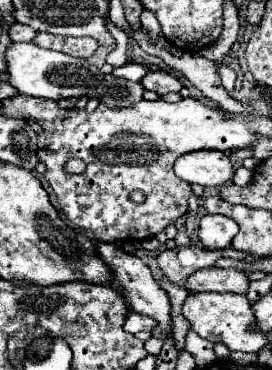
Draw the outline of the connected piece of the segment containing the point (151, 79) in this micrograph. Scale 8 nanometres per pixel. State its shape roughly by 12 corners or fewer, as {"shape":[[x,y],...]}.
{"shape":[[166,70],[150,72],[140,82],[156,94],[180,92],[184,84]]}

